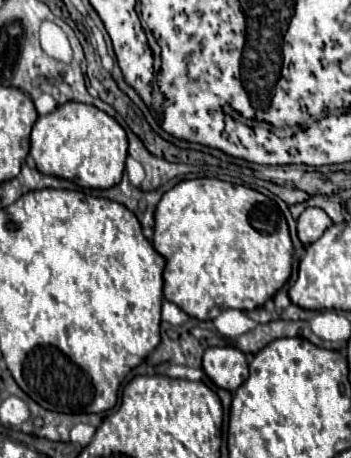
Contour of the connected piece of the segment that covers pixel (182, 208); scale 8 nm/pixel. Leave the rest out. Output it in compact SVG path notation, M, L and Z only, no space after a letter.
M216 178L182 180L156 206L154 248L166 258L163 296L188 316L214 320L228 308L256 310L290 278L292 240L280 208L268 196Z

